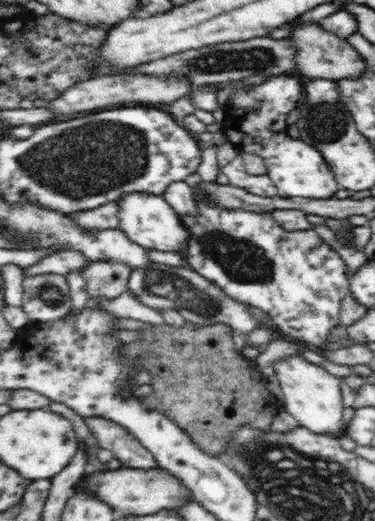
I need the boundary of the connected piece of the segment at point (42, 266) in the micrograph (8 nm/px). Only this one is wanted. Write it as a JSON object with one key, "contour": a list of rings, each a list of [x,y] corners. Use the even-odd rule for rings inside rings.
{"contour":[[[61,250],[39,259],[35,265],[23,268],[23,274],[27,276],[35,276],[43,273],[58,273],[59,275],[67,275],[73,271],[81,272],[85,269],[90,260],[83,253],[75,250]]]}

